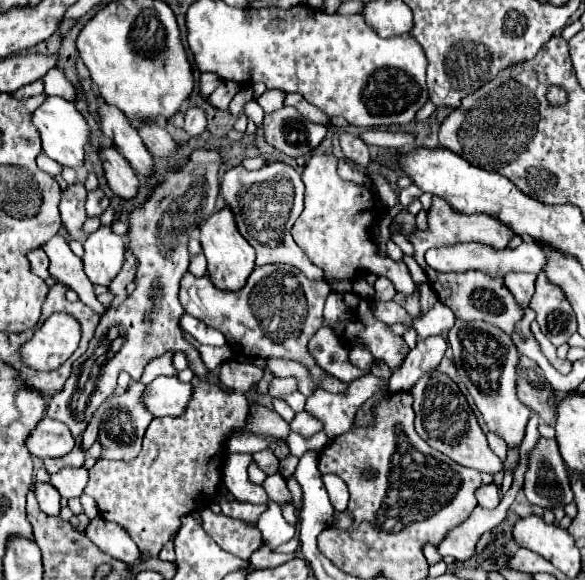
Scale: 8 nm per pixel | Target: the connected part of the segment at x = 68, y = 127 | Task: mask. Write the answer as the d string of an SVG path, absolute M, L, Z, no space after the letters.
M45 96L45 102L33 112L31 116L33 126L37 128L41 142L43 142L43 152L59 162L61 166L71 166L77 168L83 164L83 148L89 142L89 126L85 118L75 110L73 102L61 98L61 96Z

